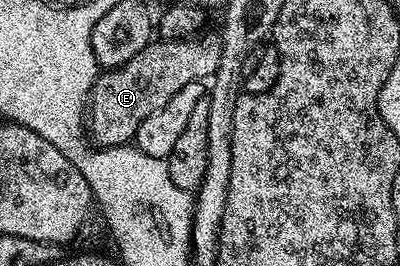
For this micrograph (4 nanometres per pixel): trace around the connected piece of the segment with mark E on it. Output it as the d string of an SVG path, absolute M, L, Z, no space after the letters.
M186 37L168 41L150 41L121 67L105 69L93 80L87 108L87 134L98 148L124 147L136 140L139 125L150 113L156 113L183 89L183 85L201 83L217 72L221 56L220 42L204 47L200 38Z

